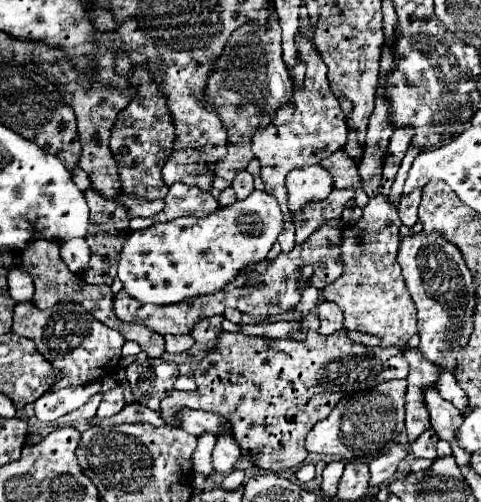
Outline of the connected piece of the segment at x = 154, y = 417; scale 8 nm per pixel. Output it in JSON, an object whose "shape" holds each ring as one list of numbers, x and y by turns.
{"shape":[[130,403,130,405,126,405,120,413,116,413,114,417,108,417,108,419,92,417,88,423,90,423,90,425,104,425,104,427,110,427,110,425,122,425,122,423,150,423,150,425,164,425,164,419,160,417,160,413,156,413,156,411,148,409,148,407]]}

